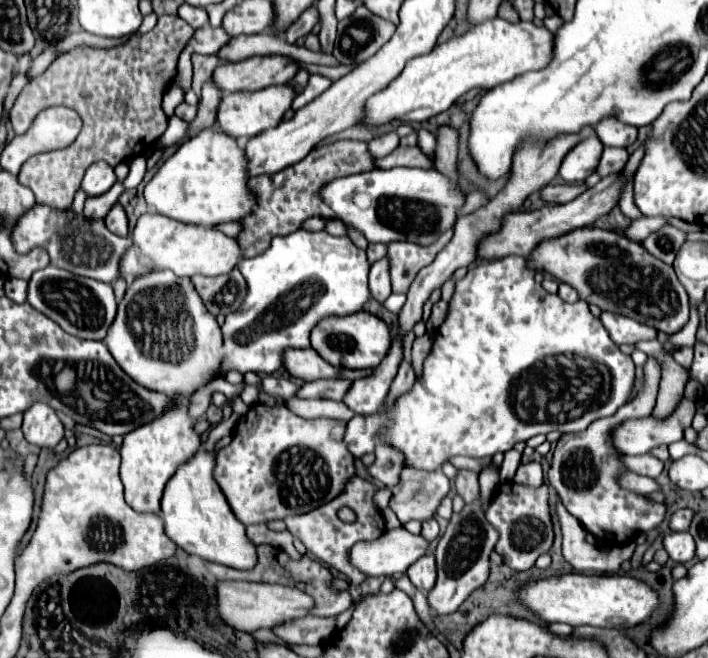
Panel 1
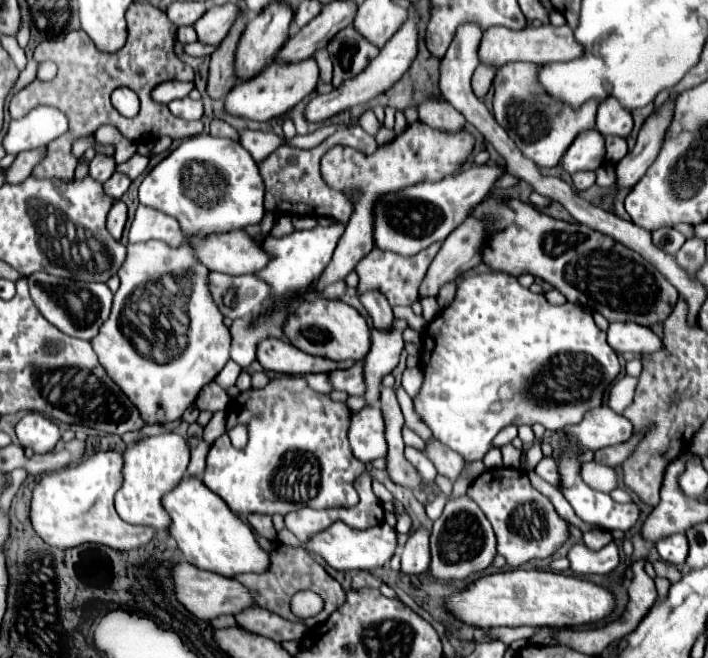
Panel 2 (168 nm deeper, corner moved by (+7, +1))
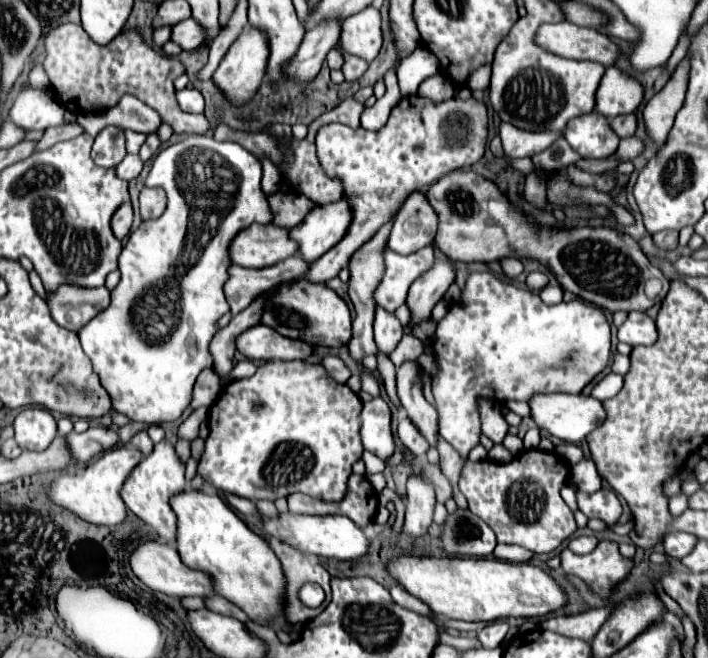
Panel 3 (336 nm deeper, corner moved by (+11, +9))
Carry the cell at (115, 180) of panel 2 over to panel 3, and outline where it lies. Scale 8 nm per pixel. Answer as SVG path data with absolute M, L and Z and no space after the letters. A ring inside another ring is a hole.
M127 155L127 157L115 167L117 175L119 175L121 179L125 179L125 181L135 179L135 177L141 173L141 169L143 169L143 161L141 161L139 155Z

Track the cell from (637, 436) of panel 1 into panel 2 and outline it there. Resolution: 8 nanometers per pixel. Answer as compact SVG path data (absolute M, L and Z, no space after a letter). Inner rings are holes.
M603 405L601 409L597 409L597 413L589 413L589 417L581 421L581 425L573 425L563 431L573 433L573 437L581 441L583 449L597 451L629 441L633 435L633 423Z

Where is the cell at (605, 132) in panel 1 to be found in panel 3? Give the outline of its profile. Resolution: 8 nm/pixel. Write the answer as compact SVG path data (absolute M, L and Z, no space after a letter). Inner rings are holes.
M609 67L599 83L595 111L605 117L617 117L633 113L643 101L645 87L625 71Z

